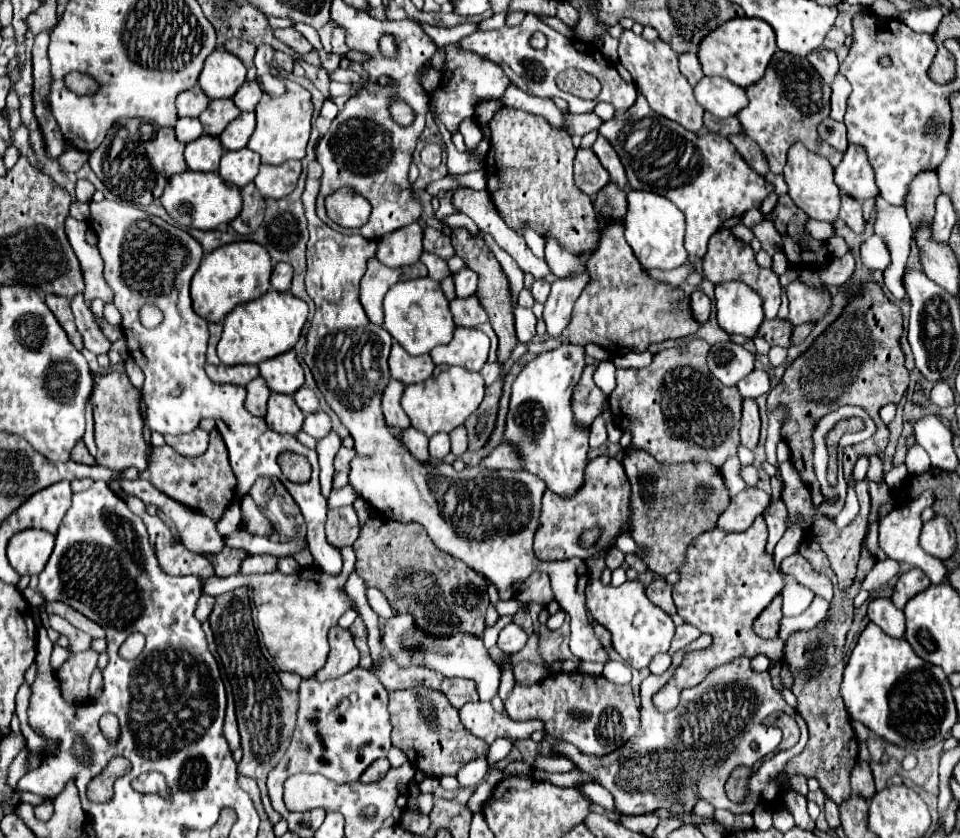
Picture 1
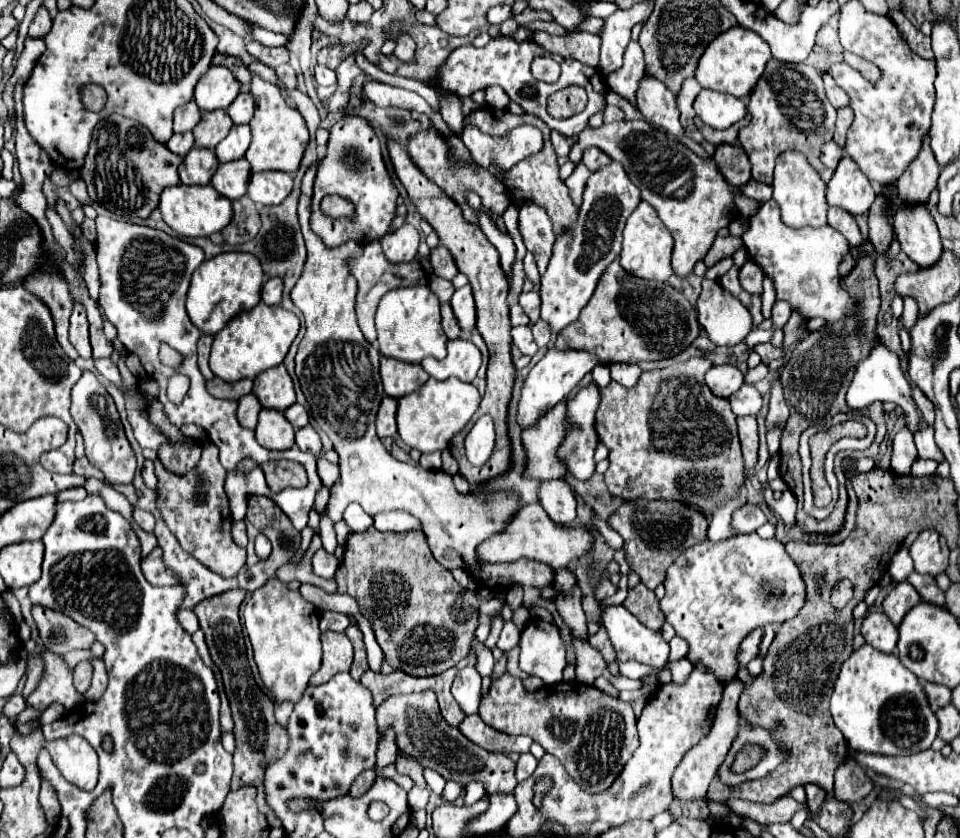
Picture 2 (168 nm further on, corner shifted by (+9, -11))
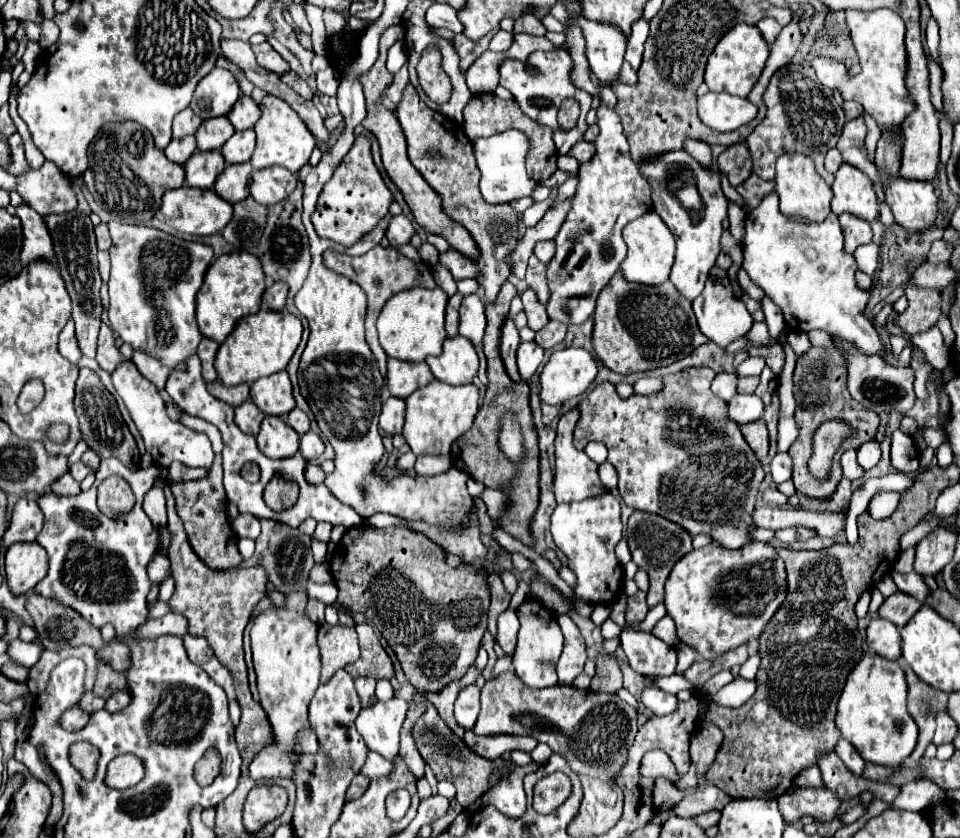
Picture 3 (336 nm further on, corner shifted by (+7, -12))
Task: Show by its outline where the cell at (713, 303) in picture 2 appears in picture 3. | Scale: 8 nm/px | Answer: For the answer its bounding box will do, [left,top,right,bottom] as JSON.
[693,281,753,347]

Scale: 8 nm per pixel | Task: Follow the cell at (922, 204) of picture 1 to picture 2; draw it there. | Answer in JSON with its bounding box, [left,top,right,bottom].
[897,138,941,204]

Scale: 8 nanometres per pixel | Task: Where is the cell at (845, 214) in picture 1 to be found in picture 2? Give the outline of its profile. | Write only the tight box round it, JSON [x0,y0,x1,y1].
[829,208,863,248]

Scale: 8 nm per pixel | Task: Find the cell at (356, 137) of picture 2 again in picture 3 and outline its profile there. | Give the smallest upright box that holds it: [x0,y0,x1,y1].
[311,135,393,247]

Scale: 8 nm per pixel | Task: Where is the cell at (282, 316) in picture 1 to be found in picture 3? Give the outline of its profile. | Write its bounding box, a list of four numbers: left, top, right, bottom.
[215,309,301,387]

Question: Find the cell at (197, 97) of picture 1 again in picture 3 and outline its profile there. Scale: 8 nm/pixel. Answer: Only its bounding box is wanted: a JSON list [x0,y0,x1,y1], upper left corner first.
[173,109,201,139]

